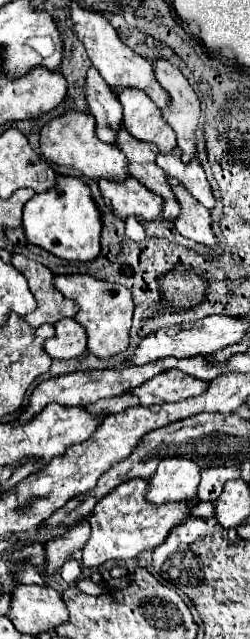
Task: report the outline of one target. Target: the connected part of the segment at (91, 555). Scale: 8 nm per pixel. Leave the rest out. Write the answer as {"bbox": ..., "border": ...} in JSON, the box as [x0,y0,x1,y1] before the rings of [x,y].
{"bbox":[82,479,194,569],"border":[[[130,479],[118,485],[104,495],[92,511],[92,533],[82,549],[82,563],[92,569],[112,559],[128,561],[136,559],[142,551],[156,549],[168,537],[170,529],[190,517],[192,507],[194,505],[190,501],[178,501],[174,505],[150,505],[150,501],[146,501],[146,479]]]}

